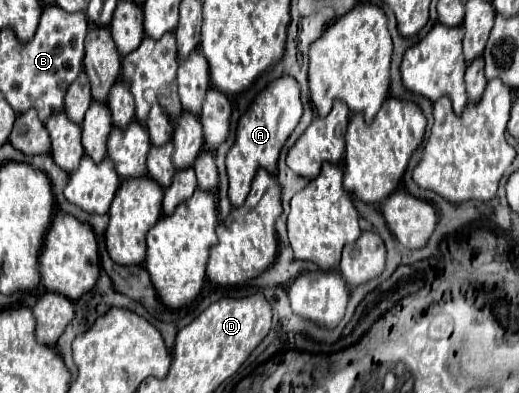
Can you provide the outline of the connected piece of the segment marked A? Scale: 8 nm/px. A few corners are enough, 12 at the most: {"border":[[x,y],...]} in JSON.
{"border":[[294,77],[272,81],[240,117],[226,155],[228,197],[246,201],[302,117]]}

